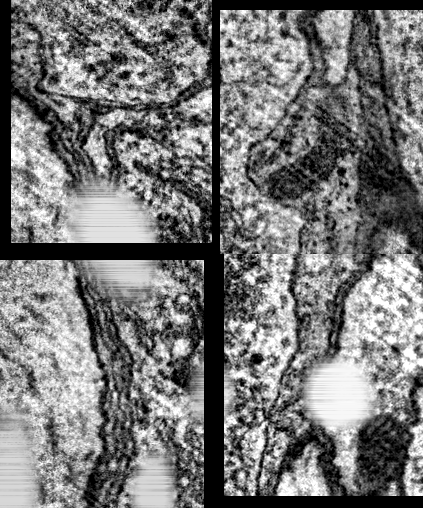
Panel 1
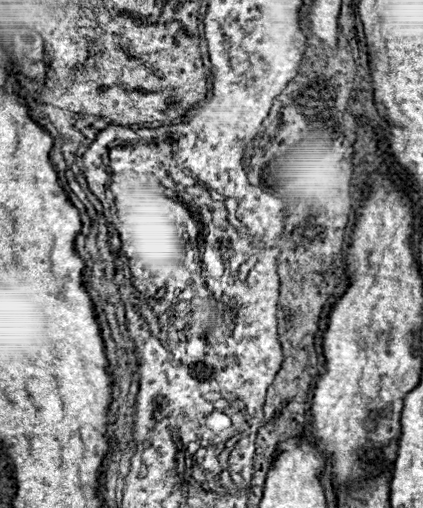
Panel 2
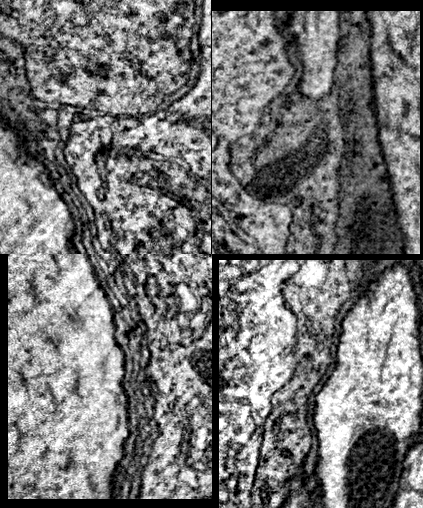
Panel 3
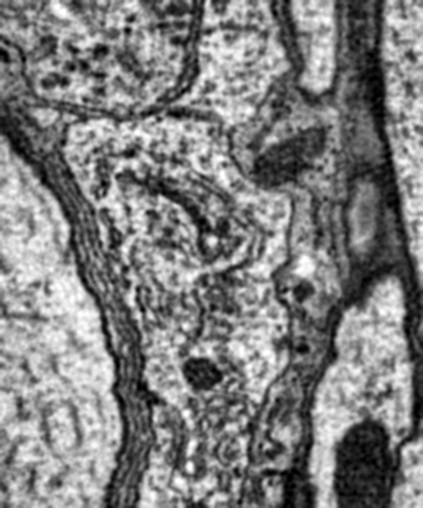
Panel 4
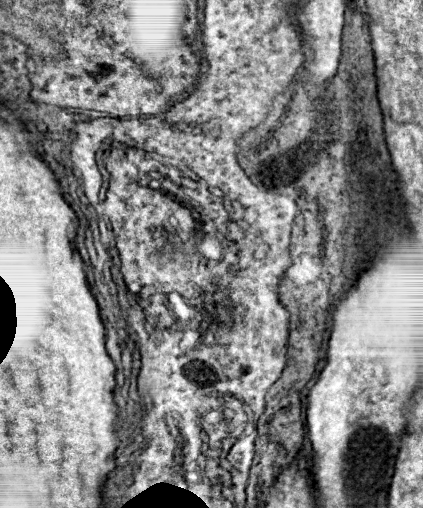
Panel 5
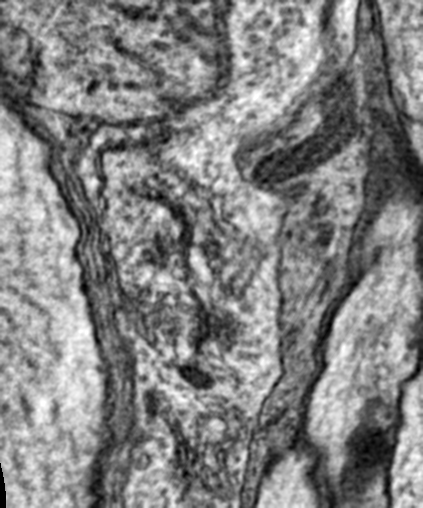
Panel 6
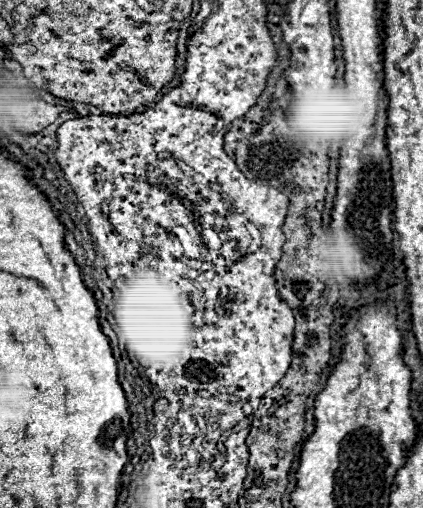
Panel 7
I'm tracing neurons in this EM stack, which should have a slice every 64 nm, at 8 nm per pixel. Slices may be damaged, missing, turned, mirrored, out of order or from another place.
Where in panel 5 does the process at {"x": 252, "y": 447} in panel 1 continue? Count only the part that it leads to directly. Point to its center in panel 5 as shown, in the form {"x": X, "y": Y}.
{"x": 244, "y": 450}

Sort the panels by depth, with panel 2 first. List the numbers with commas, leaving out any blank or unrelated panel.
2, 6, 1, 5, 3, 4, 7

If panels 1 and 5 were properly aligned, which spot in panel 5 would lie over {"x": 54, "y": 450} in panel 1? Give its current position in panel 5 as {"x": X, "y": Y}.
{"x": 62, "y": 445}

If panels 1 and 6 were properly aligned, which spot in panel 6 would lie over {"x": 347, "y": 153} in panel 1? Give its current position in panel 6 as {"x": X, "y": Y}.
{"x": 351, "y": 138}

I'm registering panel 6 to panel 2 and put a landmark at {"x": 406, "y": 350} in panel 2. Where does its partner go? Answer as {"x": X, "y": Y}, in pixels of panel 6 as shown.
{"x": 403, "y": 341}

